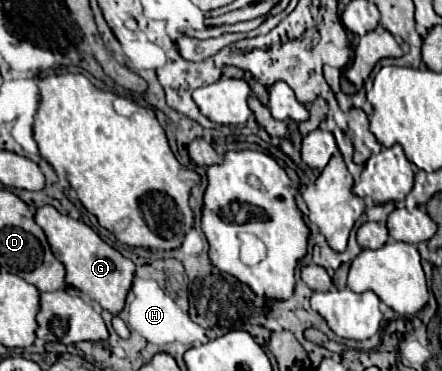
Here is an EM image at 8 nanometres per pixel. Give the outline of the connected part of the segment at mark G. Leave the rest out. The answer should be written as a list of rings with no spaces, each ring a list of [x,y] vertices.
[[[51,205],[39,207],[35,213],[35,221],[45,231],[53,255],[65,265],[67,285],[83,291],[85,295],[95,299],[103,309],[117,315],[125,307],[125,297],[135,277],[135,263],[123,257],[111,245],[107,245],[89,225],[85,225],[83,221],[71,219],[69,215],[59,213]]]

